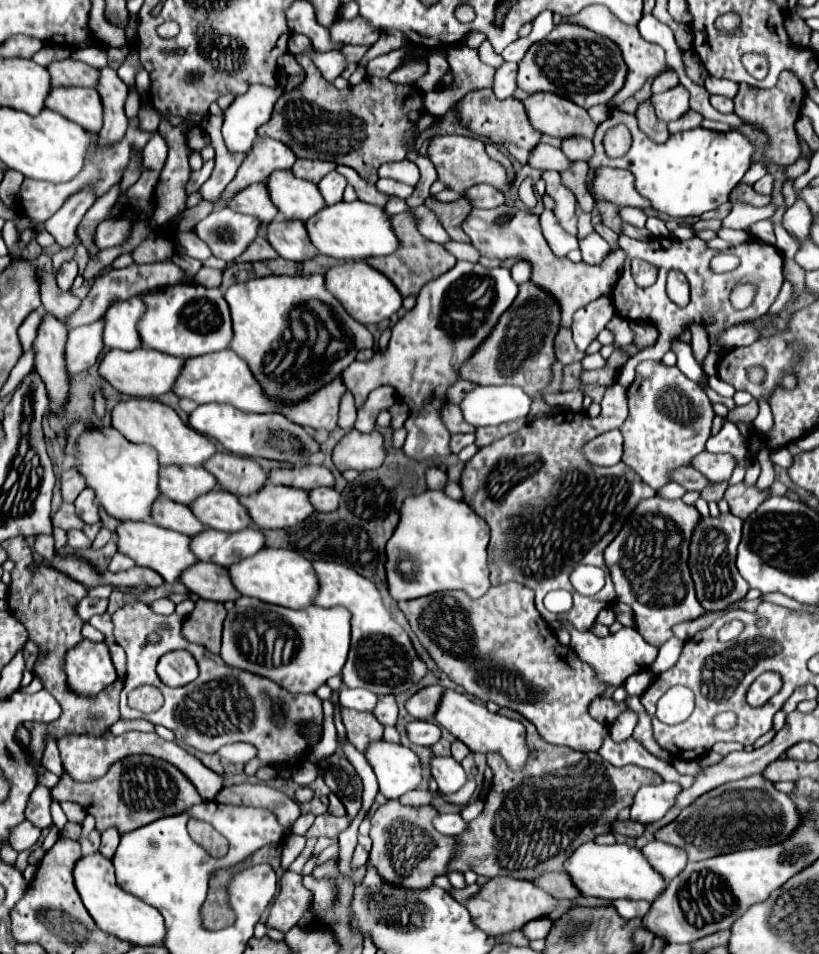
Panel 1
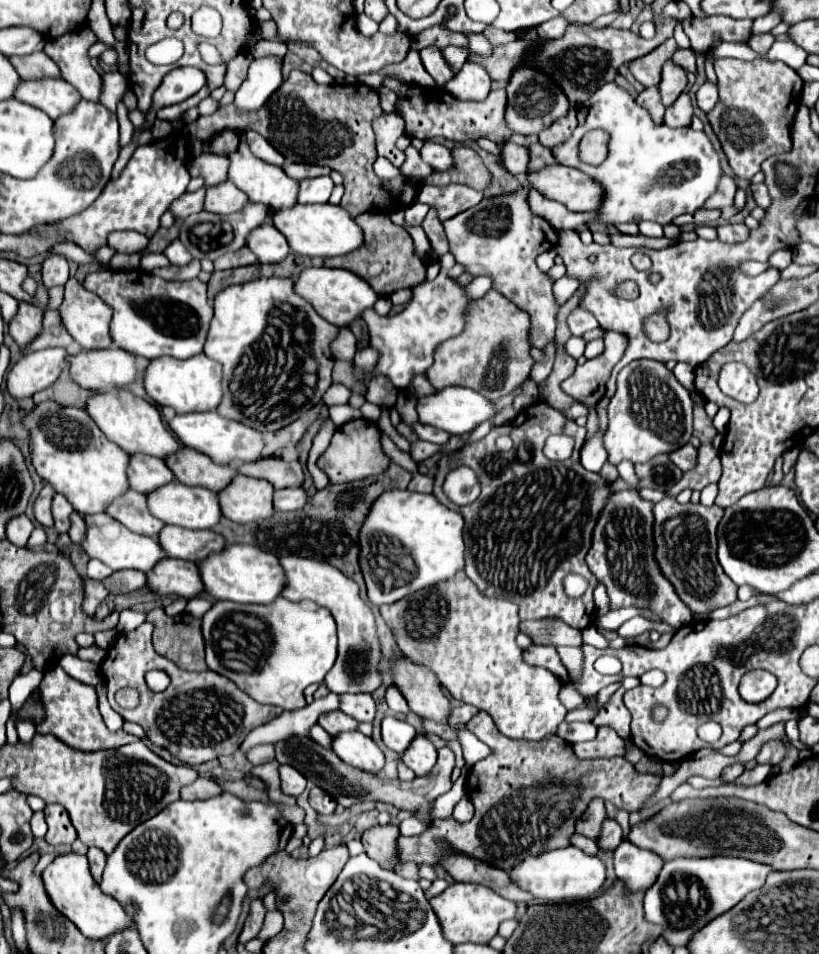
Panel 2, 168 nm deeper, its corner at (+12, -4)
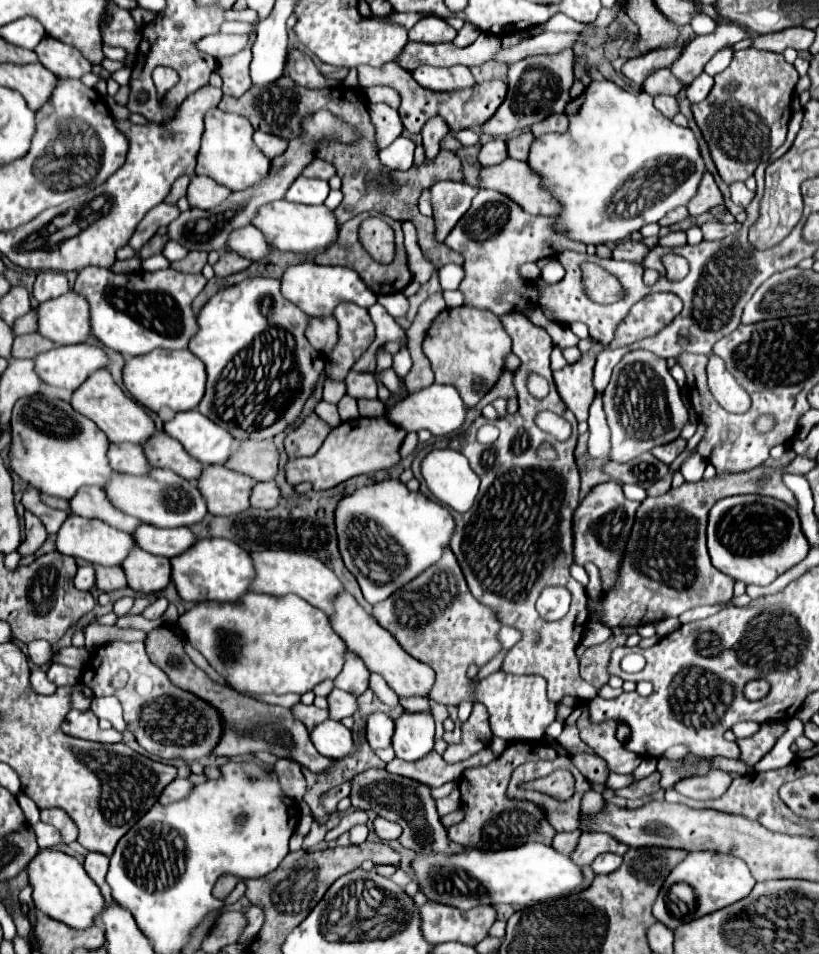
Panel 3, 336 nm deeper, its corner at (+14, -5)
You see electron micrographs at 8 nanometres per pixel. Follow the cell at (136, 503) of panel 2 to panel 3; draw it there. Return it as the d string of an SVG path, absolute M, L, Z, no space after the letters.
M99 486L93 488L81 488L81 492L77 492L77 496L73 496L71 504L71 512L83 518L99 518L107 524L111 524L113 528L119 528L127 534L133 534L141 520L137 520L135 516L129 516L125 512L121 512L107 496L107 492Z

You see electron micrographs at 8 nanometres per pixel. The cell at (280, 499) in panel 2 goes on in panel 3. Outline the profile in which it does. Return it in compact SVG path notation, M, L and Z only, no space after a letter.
M257 482L253 488L253 496L251 496L251 506L253 508L275 508L281 500L281 490L277 486L277 482Z

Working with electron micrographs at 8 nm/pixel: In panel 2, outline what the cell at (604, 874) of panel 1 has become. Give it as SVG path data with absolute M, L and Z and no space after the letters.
M569 845L563 849L547 851L543 855L531 855L529 859L523 859L523 863L517 863L509 871L509 877L517 887L529 891L533 897L543 903L565 903L565 901L595 897L595 893L599 893L605 883L605 865L597 857L591 857L581 849Z

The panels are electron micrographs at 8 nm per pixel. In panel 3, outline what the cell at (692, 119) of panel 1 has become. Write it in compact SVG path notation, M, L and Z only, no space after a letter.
M657 96L657 98L655 98L655 108L657 108L663 116L667 116L669 120L671 120L675 114L679 114L679 104L677 104L677 100L675 100L673 96Z

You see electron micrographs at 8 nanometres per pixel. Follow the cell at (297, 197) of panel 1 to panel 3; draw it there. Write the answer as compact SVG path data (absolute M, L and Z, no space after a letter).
M219 108L209 110L205 116L205 132L197 154L195 174L205 174L233 192L251 188L261 180L265 180L271 168L271 160L253 144L251 136L253 136L253 126L249 124L249 120L237 114L221 112Z

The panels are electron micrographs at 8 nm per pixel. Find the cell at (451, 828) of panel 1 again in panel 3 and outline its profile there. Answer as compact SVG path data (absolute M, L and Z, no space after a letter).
M377 818L375 824L373 824L373 828L375 828L375 832L379 834L379 838L385 840L385 842L397 840L397 838L401 836L401 832L403 832L397 822L389 822L387 818Z

